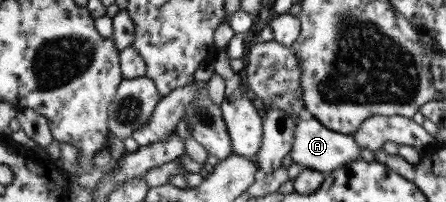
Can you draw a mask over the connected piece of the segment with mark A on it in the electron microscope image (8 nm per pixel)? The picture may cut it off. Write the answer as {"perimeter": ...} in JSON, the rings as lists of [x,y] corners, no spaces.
{"perimeter":[[[312,116],[310,119],[298,121],[290,156],[293,162],[303,168],[329,173],[358,160],[362,156],[360,154],[362,149],[364,148],[361,148],[361,145],[357,143],[356,136],[349,133],[334,132],[334,129],[322,124]]]}

